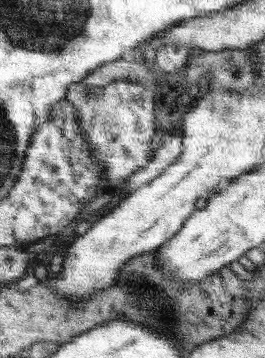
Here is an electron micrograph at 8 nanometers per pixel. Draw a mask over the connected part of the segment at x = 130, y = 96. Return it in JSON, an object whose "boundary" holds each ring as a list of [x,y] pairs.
{"boundary":[[[113,82],[107,88],[87,88],[85,84],[73,84],[69,88],[67,100],[73,102],[81,112],[81,126],[105,162],[107,182],[129,182],[153,160],[163,136],[163,132],[155,130],[155,100],[159,100],[159,92],[151,92],[145,86],[131,82]]]}

